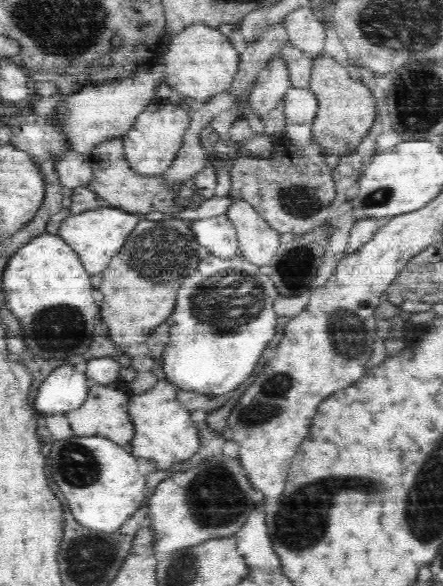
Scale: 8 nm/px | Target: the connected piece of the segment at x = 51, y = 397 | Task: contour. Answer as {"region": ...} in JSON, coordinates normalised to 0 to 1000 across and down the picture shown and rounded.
{"region":[[[144,616],[140,625],[108,640],[77,681],[86,706],[149,708],[190,689],[205,655],[194,637],[172,633],[172,625]]]}

